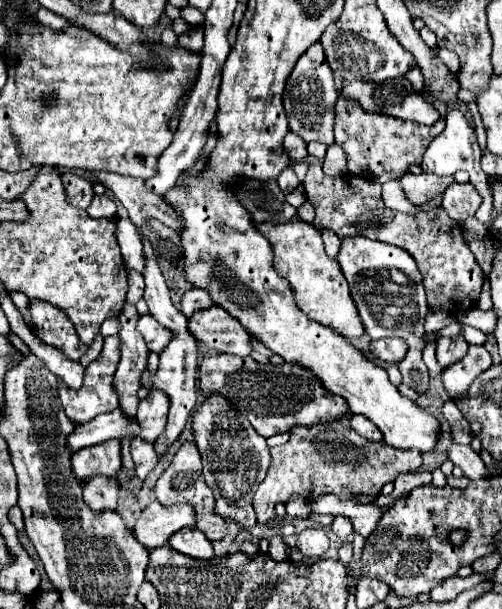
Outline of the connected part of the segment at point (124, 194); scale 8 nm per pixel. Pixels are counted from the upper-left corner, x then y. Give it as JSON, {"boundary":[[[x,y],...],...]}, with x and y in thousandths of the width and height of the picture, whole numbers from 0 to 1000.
{"boundary":[[[183,281],[191,300],[203,300],[211,310],[227,317],[227,323],[251,340],[255,356],[279,373],[291,356],[307,356],[323,363],[327,369],[343,373],[347,379],[363,379],[363,366],[351,356],[347,343],[327,333],[327,327],[299,310],[291,310],[287,297],[251,291],[251,287],[231,287],[231,284],[207,284],[207,281]]]}

